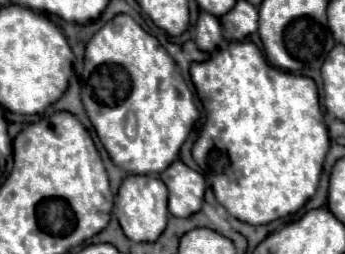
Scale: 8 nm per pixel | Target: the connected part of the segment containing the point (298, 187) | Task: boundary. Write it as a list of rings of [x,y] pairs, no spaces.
[[[253,42],[227,44],[209,62],[191,64],[191,80],[207,110],[193,158],[209,180],[225,178],[227,186],[211,186],[217,202],[247,224],[269,224],[299,212],[315,196],[329,150],[315,82],[275,70]]]

